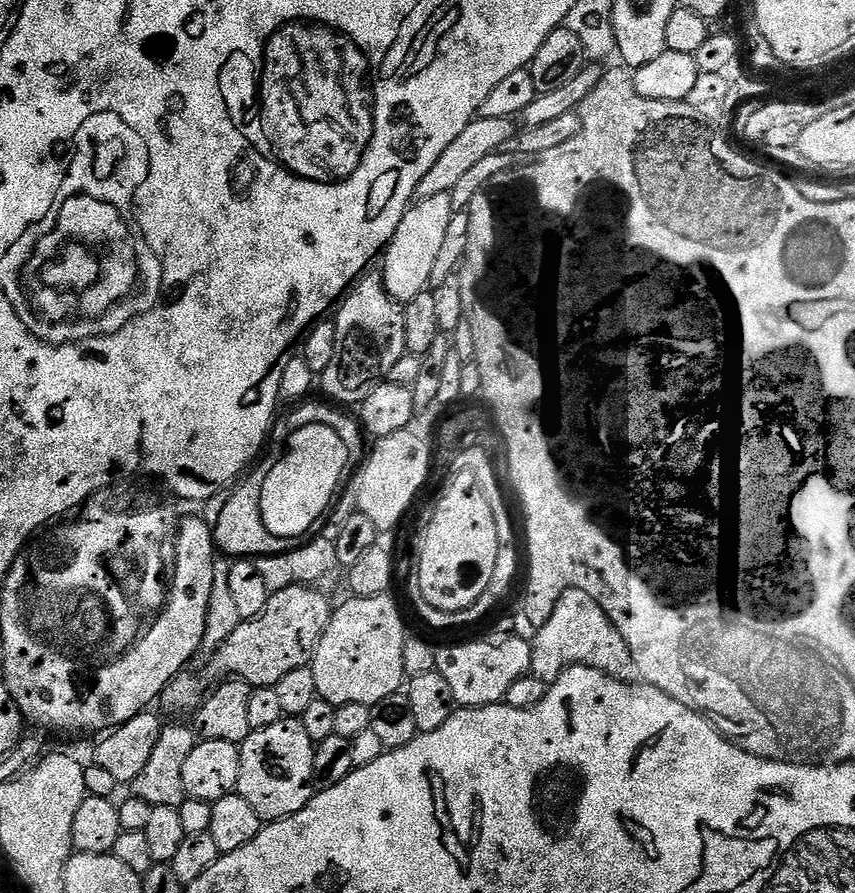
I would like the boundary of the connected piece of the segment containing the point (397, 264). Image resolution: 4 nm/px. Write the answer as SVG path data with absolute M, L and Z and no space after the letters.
M443 192L435 198L416 200L406 210L402 222L398 222L391 244L382 253L384 289L396 300L413 300L429 287L434 262L444 244L453 213L452 193Z

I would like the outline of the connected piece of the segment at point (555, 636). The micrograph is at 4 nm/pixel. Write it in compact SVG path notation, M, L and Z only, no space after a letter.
M571 588L566 590L554 606L550 618L538 629L535 629L531 637L532 645L532 671L531 675L549 682L557 680L567 668L573 668L575 664L585 664L587 668L596 668L615 680L632 682L637 679L634 656L630 654L630 648L626 646L626 640L622 634L610 622L610 618L586 594L586 590Z

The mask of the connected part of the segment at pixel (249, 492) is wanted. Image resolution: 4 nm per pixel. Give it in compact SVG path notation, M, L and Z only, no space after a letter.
M257 463L227 493L228 501L220 508L220 517L214 520L216 547L228 558L255 558L257 556L273 556L289 552L293 547L291 540L279 540L275 531L264 521L264 483L269 483L270 468Z

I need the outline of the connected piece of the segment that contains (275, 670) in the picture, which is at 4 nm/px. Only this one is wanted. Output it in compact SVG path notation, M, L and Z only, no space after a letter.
M299 584L271 593L263 614L252 620L241 620L238 630L209 655L212 657L204 668L205 681L193 670L185 670L166 686L159 703L168 712L191 713L204 701L210 686L225 678L244 680L253 688L275 688L290 670L309 667L334 611L327 598L316 591L320 590Z

